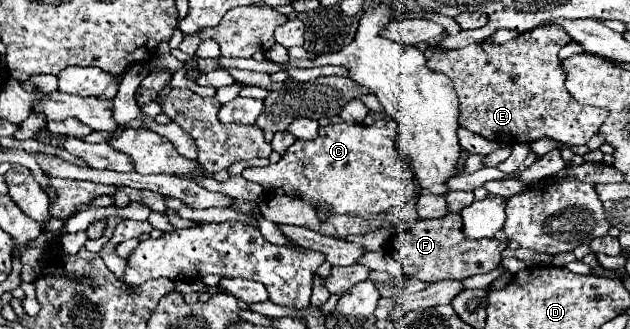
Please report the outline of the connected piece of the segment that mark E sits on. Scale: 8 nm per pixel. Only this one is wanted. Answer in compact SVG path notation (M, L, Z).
M543 25L503 45L483 41L463 49L437 51L429 65L451 79L459 99L459 121L469 131L497 143L531 143L549 137L565 145L585 145L599 131L607 113L583 107L567 93L559 51L569 41L563 27Z

